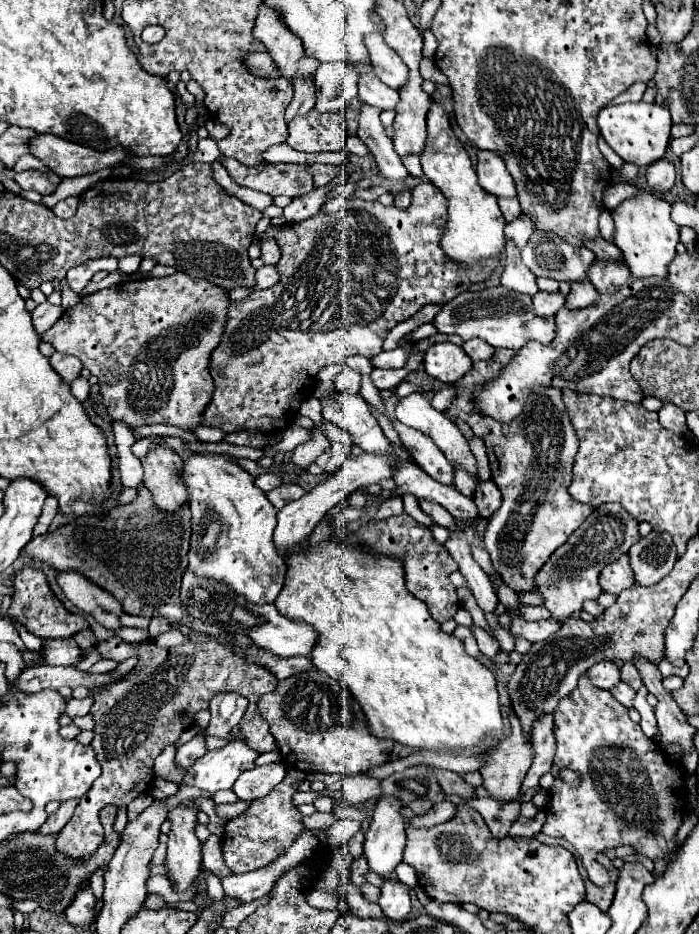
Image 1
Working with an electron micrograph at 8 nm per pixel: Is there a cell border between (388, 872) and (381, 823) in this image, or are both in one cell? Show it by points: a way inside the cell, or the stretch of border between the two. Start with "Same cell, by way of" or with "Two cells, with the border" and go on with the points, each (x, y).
Same cell, by way of (383, 863)

